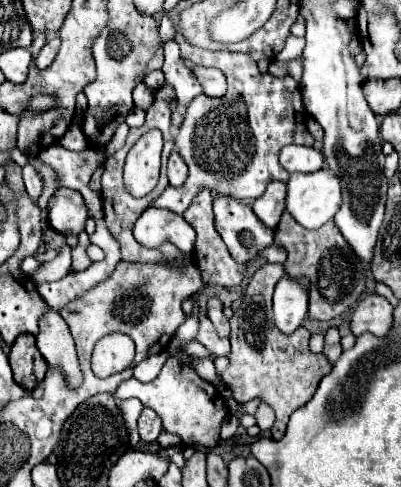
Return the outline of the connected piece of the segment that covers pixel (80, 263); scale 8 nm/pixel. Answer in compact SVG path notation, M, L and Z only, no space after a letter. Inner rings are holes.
M82 232L82 234L80 234L80 240L78 240L78 246L72 250L72 270L74 270L74 272L86 270L90 266L86 263L88 243L90 243L89 235L86 235L86 232Z

